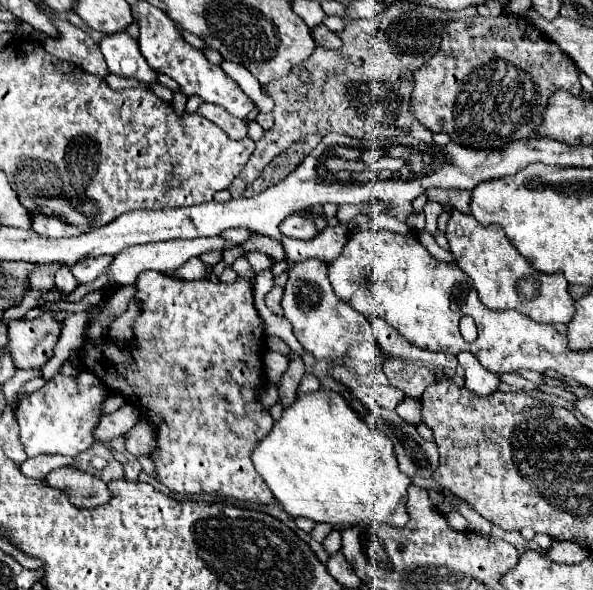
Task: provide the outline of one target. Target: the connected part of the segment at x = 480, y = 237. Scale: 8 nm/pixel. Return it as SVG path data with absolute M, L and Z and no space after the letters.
M452 210L446 238L450 252L454 254L458 268L466 272L480 296L480 302L492 310L516 310L538 324L558 324L568 322L574 314L574 302L566 290L568 282L562 272L544 274L534 270L512 242L504 236L502 228L484 228L472 214L462 214Z

